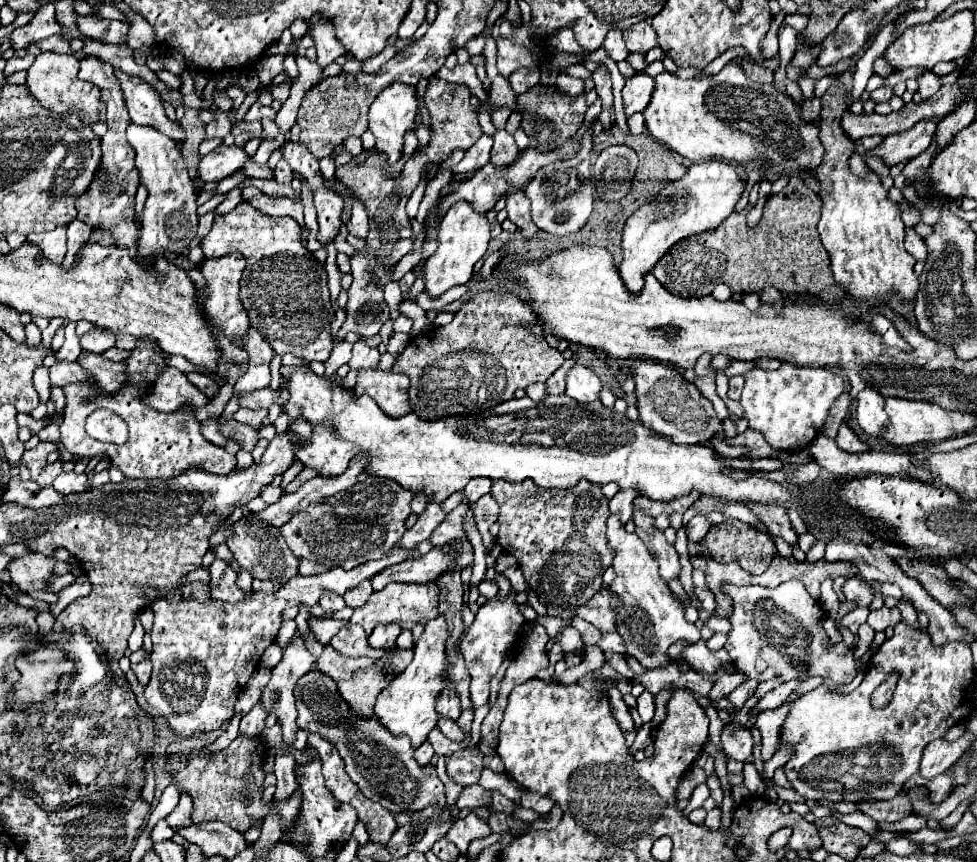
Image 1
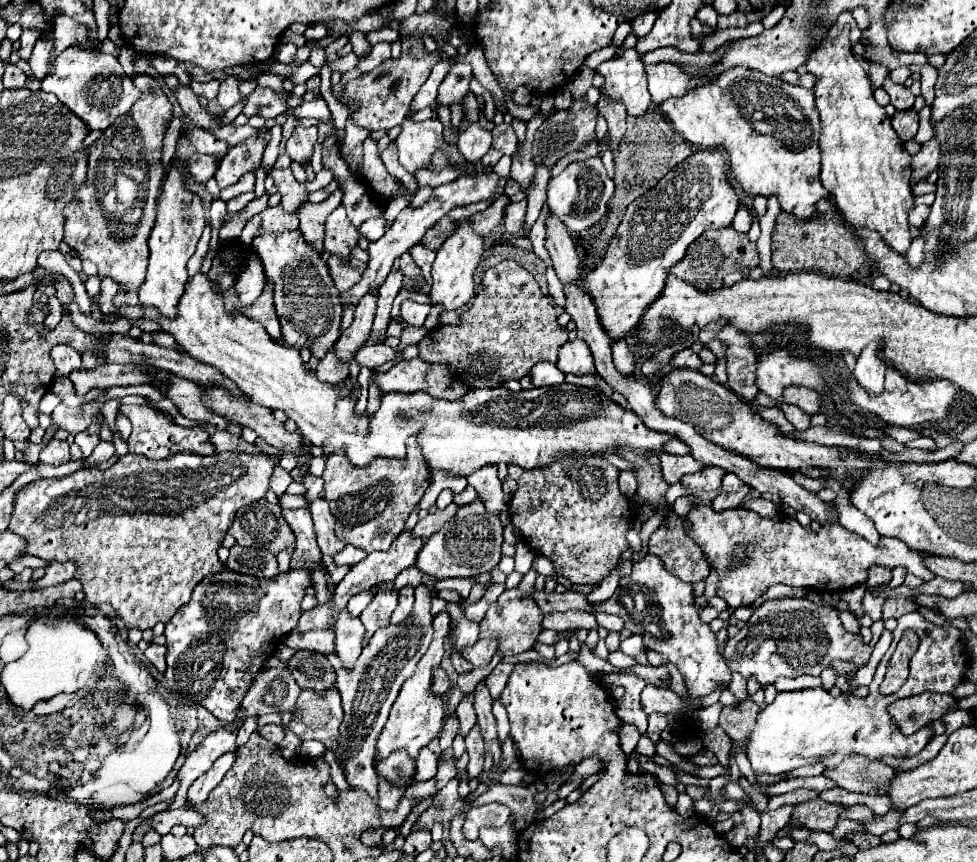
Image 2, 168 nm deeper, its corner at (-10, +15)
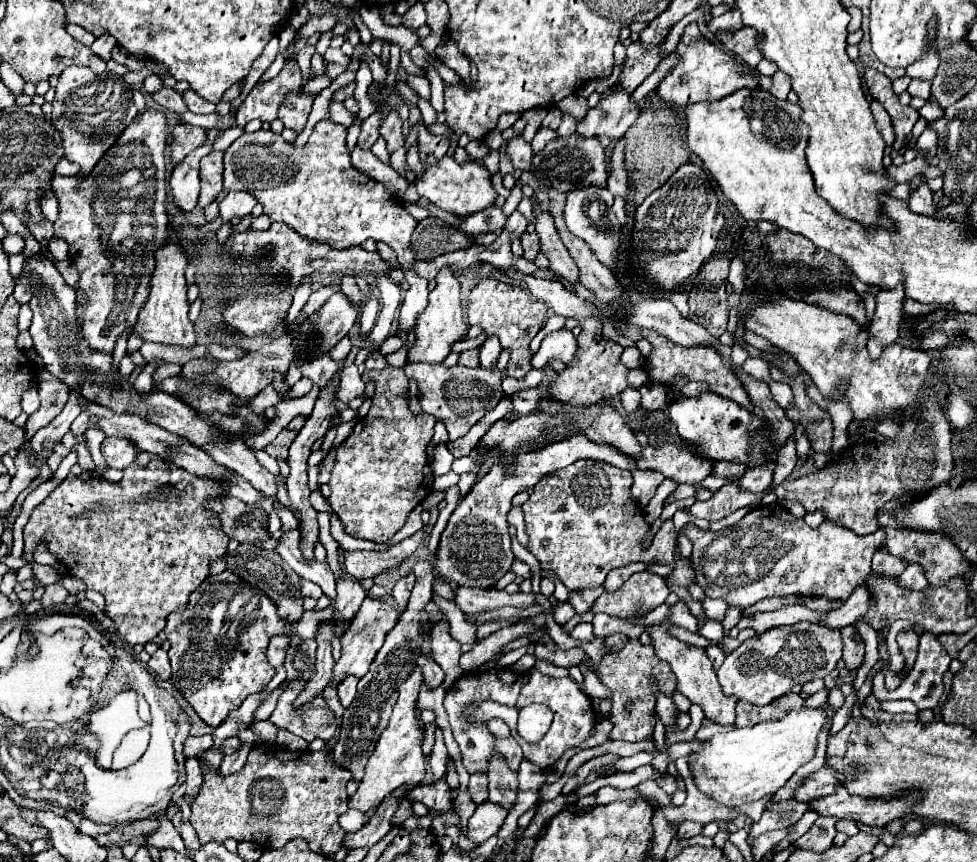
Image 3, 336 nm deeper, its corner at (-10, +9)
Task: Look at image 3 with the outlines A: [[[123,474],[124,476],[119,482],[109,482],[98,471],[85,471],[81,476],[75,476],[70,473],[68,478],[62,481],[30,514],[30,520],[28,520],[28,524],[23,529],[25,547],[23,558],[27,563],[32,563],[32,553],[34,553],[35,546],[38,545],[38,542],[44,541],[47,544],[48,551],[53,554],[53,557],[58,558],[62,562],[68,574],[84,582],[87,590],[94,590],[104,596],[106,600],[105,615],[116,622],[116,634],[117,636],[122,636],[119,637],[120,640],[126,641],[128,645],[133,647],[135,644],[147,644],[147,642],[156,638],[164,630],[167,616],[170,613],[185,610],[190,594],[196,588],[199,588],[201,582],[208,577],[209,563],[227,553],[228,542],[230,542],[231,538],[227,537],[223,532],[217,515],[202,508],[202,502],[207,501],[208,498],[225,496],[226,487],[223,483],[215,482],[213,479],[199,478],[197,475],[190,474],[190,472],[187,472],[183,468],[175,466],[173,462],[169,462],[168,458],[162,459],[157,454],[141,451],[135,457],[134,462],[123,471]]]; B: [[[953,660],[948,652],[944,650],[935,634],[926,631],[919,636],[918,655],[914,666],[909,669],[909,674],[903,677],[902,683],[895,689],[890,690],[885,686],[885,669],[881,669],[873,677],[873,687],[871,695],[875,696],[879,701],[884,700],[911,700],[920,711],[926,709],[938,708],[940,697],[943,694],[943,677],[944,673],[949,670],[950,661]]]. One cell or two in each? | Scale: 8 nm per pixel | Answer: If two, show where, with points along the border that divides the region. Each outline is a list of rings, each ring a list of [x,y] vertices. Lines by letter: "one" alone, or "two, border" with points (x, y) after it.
A: one
B: one

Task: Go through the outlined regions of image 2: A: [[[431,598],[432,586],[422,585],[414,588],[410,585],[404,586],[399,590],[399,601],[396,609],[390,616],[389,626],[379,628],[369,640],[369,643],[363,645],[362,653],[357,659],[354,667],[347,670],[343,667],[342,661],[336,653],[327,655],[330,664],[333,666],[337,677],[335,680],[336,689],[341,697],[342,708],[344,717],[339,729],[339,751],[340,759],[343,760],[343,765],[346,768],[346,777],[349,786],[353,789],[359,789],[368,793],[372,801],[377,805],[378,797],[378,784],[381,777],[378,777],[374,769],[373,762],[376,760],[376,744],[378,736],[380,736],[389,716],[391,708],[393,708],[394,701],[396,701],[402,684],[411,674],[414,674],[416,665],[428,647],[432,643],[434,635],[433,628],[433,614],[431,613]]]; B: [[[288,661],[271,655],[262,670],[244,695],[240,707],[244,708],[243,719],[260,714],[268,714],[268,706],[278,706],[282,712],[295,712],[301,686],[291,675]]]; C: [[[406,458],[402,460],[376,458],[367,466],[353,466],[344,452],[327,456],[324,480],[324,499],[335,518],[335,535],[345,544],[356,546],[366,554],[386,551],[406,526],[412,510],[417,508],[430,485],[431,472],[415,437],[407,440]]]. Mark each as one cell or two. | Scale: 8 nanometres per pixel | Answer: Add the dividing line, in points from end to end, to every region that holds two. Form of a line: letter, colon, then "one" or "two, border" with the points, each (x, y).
A: two, border (415, 588), (413, 606), (407, 618), (397, 624), (389, 624)
B: one
C: one

